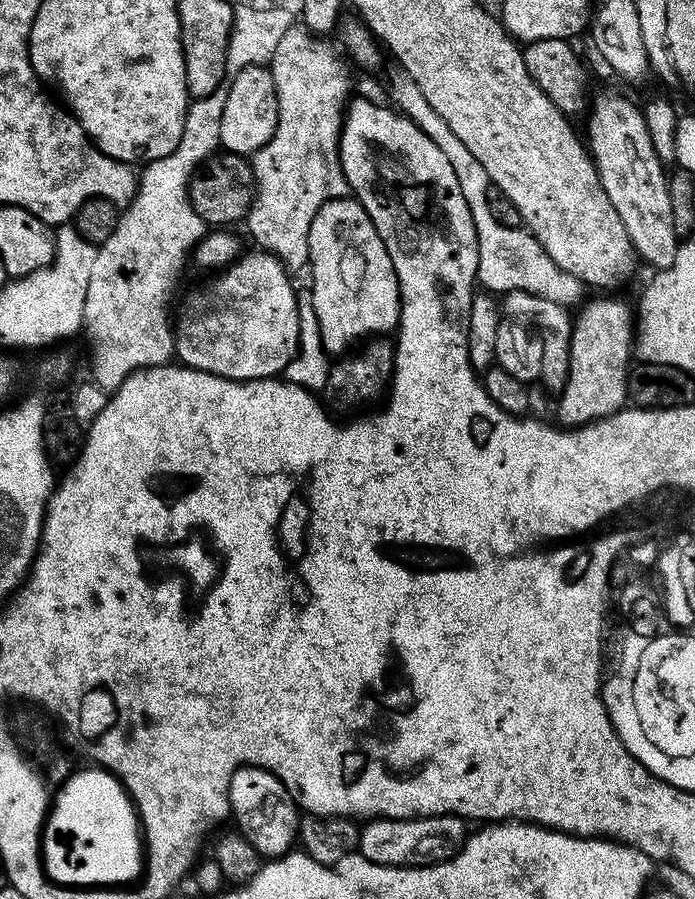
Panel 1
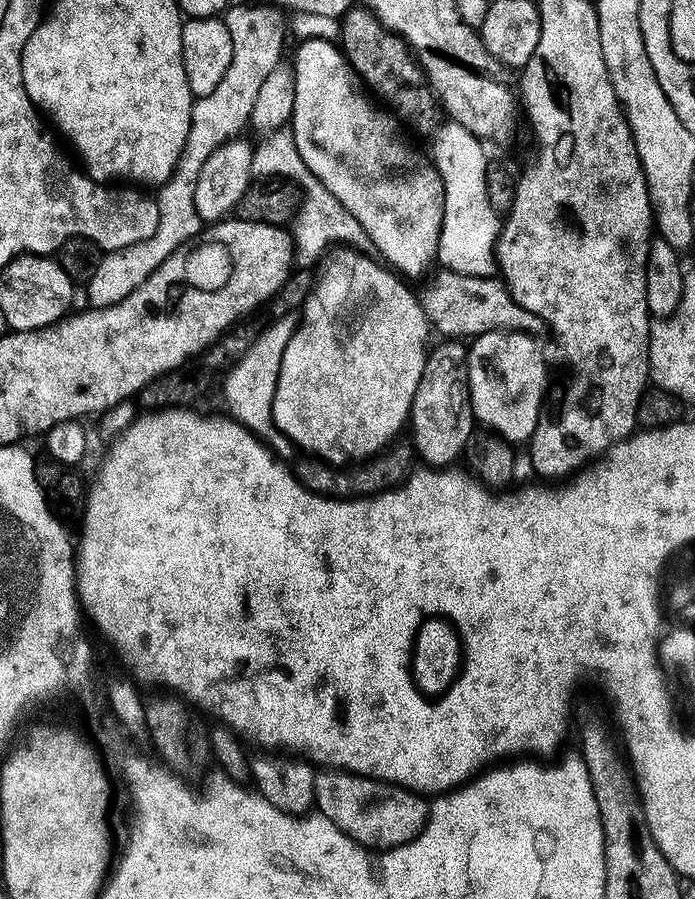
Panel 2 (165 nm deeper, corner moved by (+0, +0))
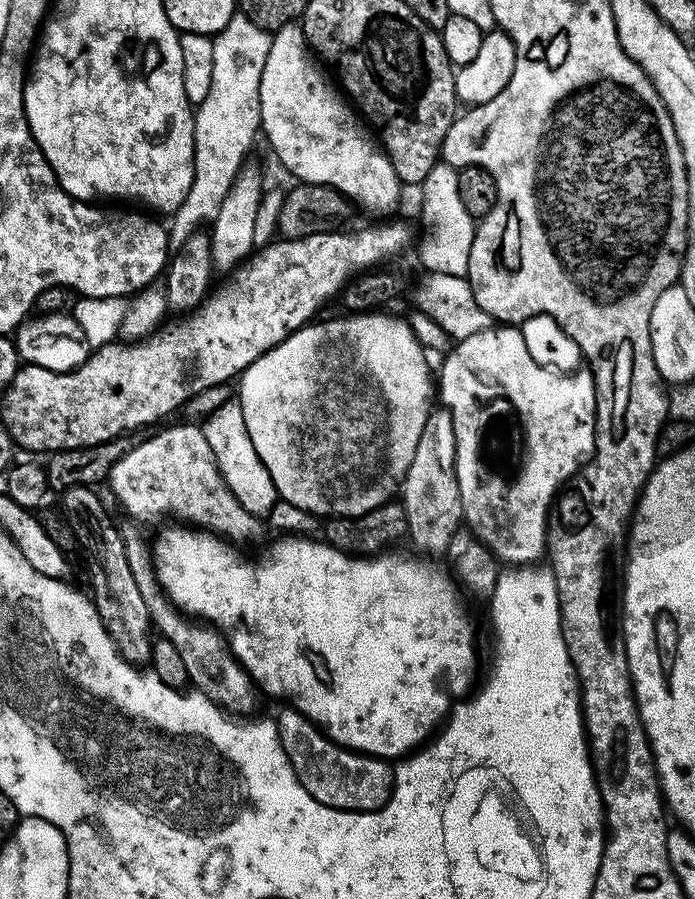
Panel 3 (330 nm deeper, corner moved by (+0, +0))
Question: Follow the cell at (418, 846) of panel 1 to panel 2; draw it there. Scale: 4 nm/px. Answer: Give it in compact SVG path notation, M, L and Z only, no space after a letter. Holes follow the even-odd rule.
M336 770L316 772L314 794L315 807L319 815L326 817L342 834L346 834L356 844L369 850L387 850L410 842L428 821L429 801L419 792L388 784L384 780L372 780L366 784L366 776L358 776L356 786L338 784Z

